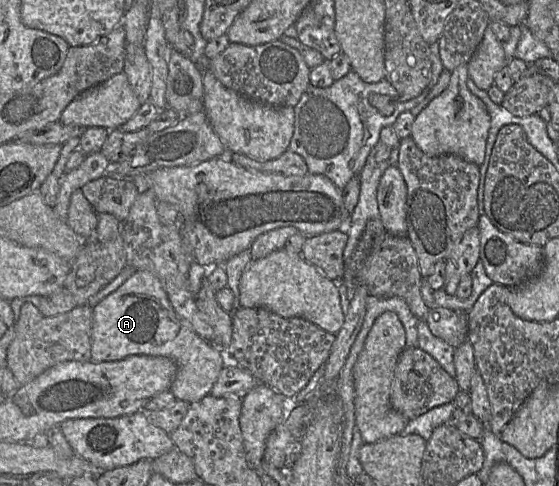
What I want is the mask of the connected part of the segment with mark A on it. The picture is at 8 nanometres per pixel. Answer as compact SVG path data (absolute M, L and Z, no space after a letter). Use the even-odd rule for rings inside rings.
M136 270L92 309L91 360L115 361L139 354L168 357L177 365L169 391L178 400L192 403L209 394L227 363L223 350L199 336L177 315L160 281L149 271Z

